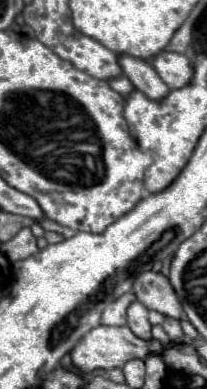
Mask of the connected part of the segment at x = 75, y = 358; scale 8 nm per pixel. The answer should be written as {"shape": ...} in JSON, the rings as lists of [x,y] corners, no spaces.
{"shape":[[[98,325],[92,331],[88,331],[78,345],[72,349],[72,365],[78,367],[82,373],[92,373],[96,369],[114,369],[114,367],[122,367],[128,359],[146,359],[148,353],[162,353],[162,345],[152,339],[152,341],[142,341],[138,339],[128,327],[106,327],[106,325]]]}

